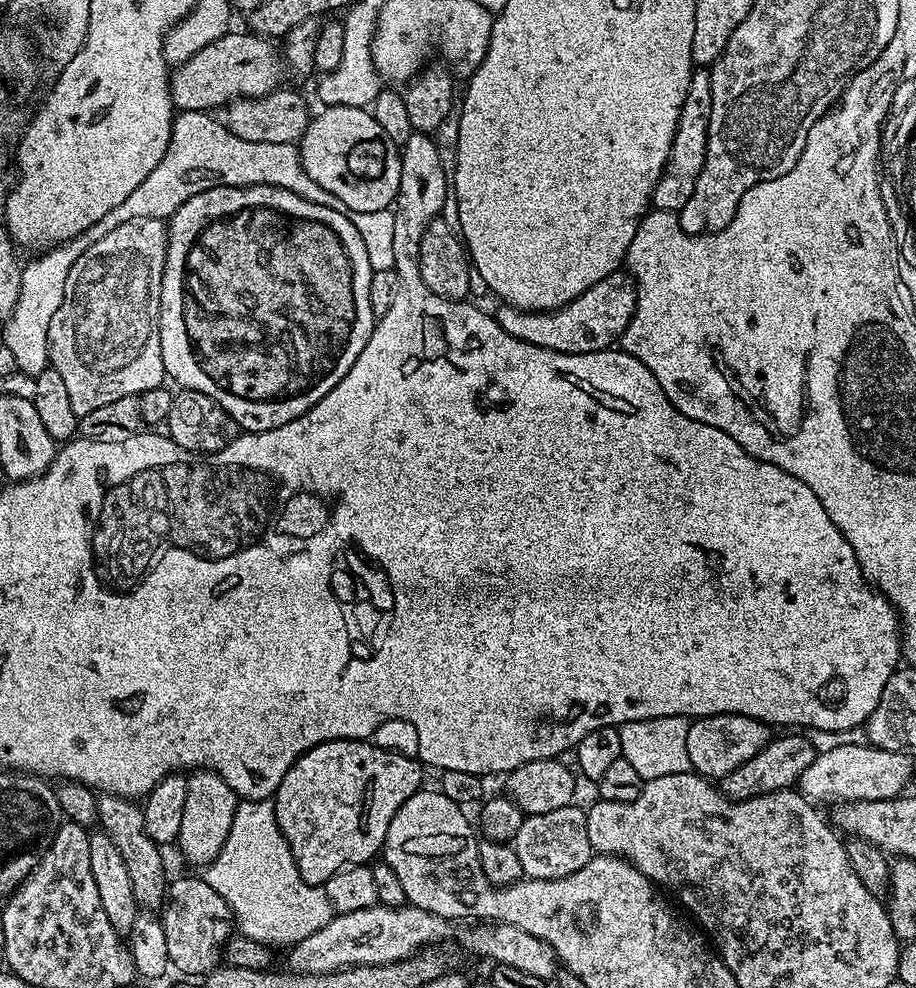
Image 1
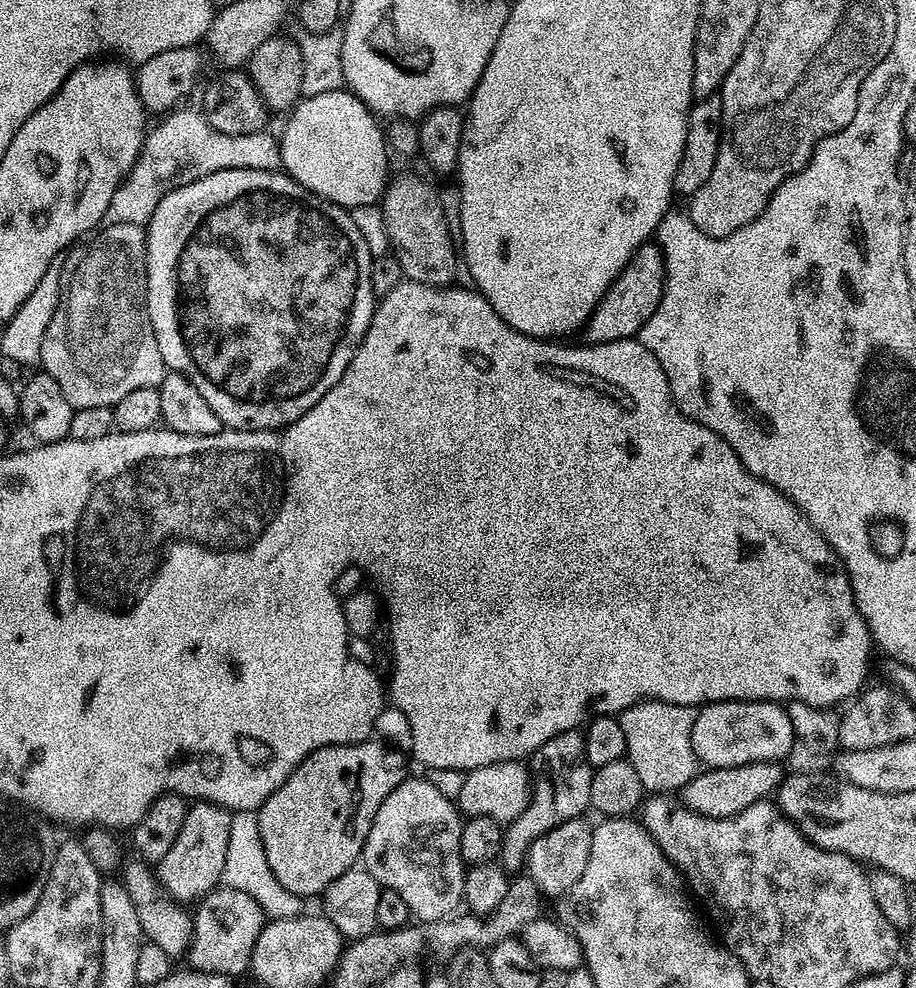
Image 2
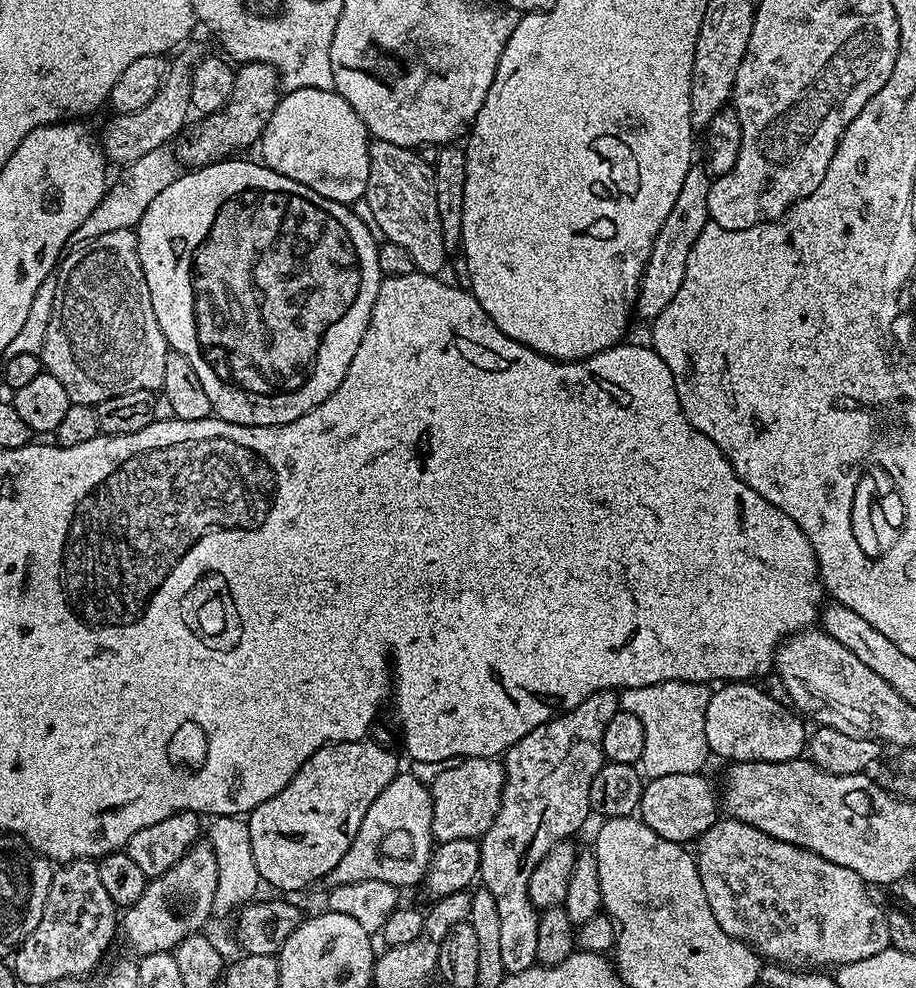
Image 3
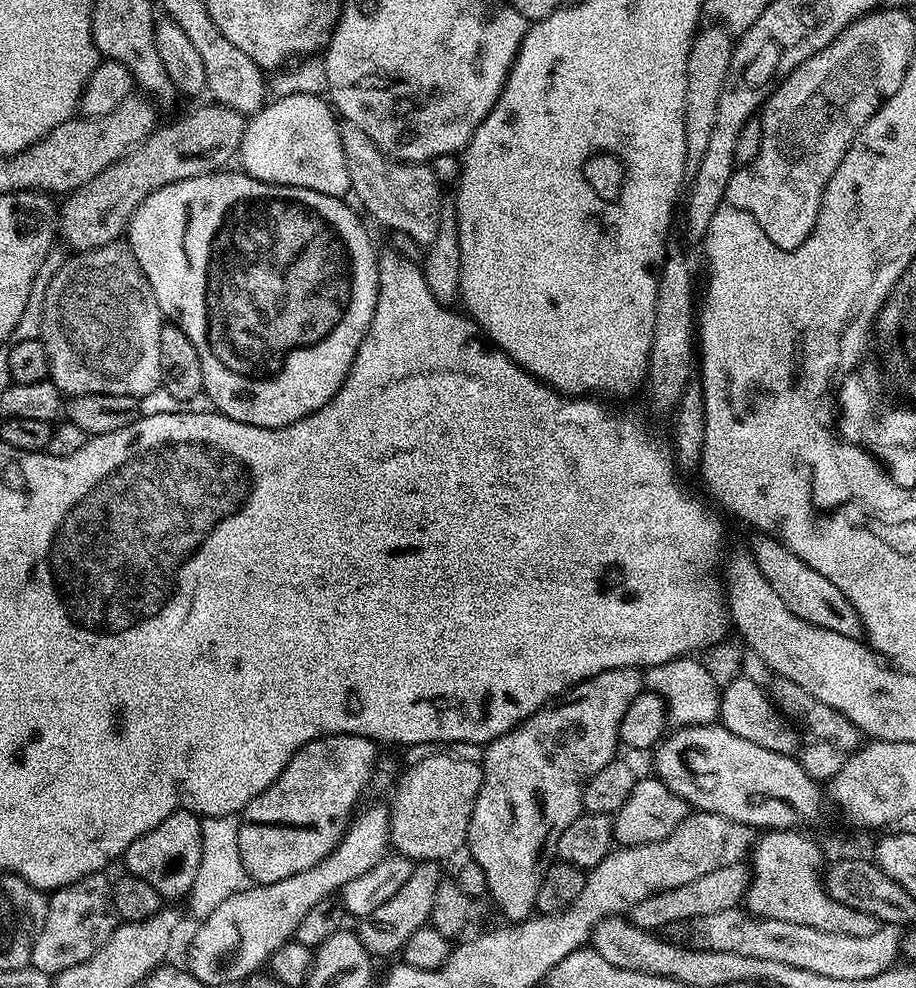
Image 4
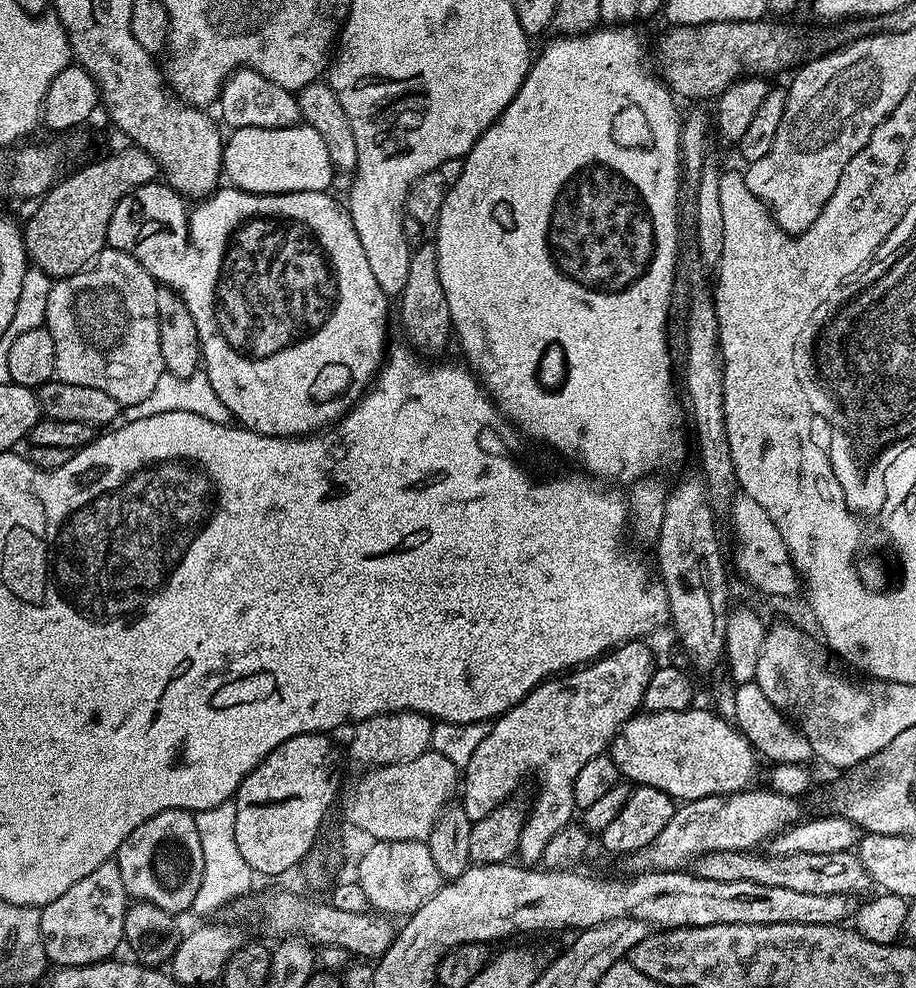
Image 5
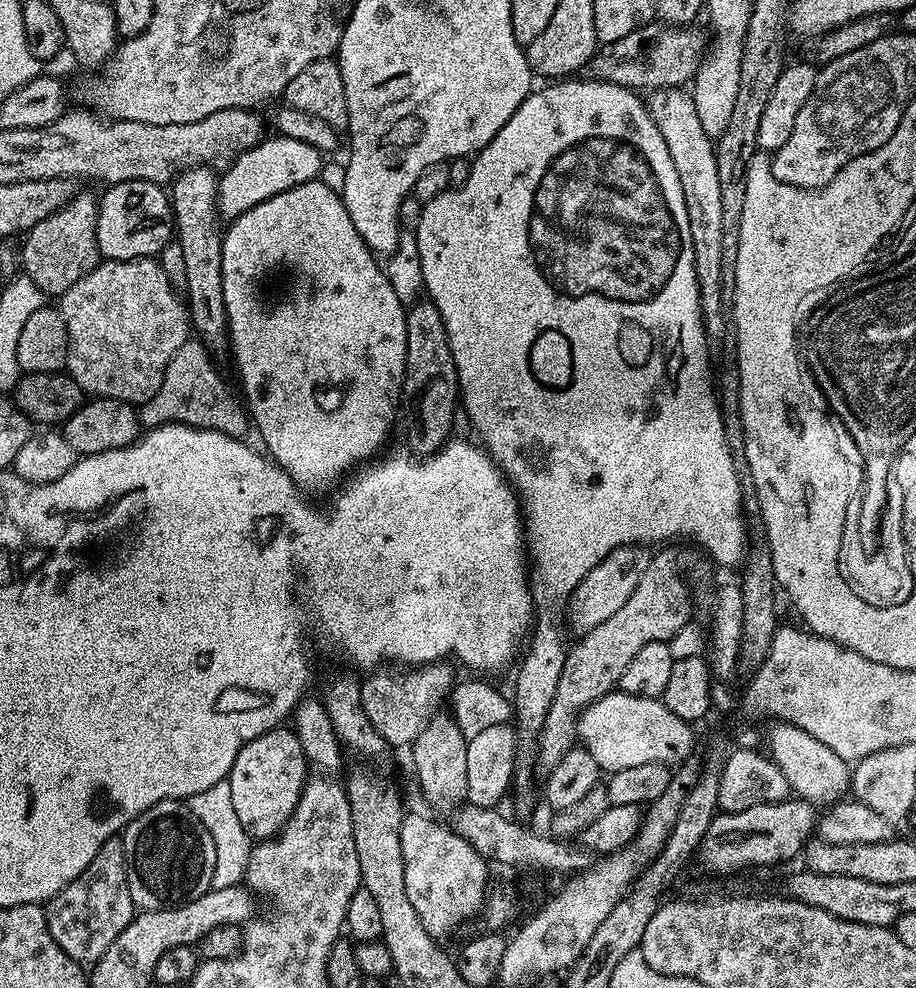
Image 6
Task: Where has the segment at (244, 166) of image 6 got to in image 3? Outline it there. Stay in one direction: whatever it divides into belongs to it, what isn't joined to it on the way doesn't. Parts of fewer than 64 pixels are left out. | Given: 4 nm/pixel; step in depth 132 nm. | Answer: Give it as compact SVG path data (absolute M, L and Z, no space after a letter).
M294 90L281 95L274 114L270 114L270 122L266 122L266 130L260 136L258 149L259 159L270 170L322 194L322 198L352 206L364 199L366 182L370 178L369 143L368 127L358 114L354 114L346 98L334 90Z

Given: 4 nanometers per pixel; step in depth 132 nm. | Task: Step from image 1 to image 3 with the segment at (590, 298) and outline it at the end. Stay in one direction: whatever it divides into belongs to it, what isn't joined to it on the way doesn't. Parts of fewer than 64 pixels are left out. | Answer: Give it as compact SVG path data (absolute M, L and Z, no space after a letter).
M694 166L688 171L682 182L682 190L678 190L678 199L674 202L670 214L666 214L666 222L662 222L662 230L658 230L658 238L654 238L654 246L650 246L650 258L640 279L634 309L635 315L641 316L645 322L651 322L658 314L662 314L662 310L666 310L666 306L674 302L678 286L682 286L690 250L698 240L698 234L702 234L702 230L710 223L706 198L710 198L712 181L713 177L707 167Z

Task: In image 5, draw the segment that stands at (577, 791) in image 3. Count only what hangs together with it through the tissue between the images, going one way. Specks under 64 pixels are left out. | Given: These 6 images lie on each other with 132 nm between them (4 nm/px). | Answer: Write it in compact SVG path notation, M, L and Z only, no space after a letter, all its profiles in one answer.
M643 639L630 640L619 648L583 665L567 674L557 674L539 684L526 698L519 700L509 712L502 713L491 721L491 728L486 738L482 739L468 765L462 768L462 806L466 810L466 818L473 822L486 818L499 804L513 795L512 792L527 776L540 779L540 793L536 801L531 801L528 817L522 826L518 856L525 865L536 866L544 859L544 851L550 838L558 834L566 825L573 823L572 812L577 811L574 802L574 778L578 778L582 766L590 762L590 758L598 758L609 751L610 741L615 738L622 725L629 718L641 711L646 686L650 686L650 678L658 667L658 661L652 657Z

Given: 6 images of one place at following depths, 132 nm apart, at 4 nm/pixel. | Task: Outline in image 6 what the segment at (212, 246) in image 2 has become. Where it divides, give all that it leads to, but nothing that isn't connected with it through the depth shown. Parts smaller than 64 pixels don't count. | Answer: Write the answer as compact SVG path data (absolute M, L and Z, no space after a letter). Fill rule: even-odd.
M319 178L302 186L294 186L285 192L279 192L269 200L263 200L258 206L235 217L229 224L232 225L229 228L227 225L220 241L222 294L228 315L230 352L236 355L236 368L240 371L240 384L244 387L243 399L246 401L246 411L255 431L257 428L261 438L264 439L263 447L267 455L290 474L292 481L301 490L312 493L319 488L331 489L332 480L339 481L349 470L371 461L385 447L383 444L387 442L388 435L392 432L392 423L396 420L396 407L402 404L401 396L404 390L408 317L406 306L394 294L381 261L366 246L358 230L354 230L354 222L350 222L350 214L346 214L343 195L330 190L330 186L326 186ZM145 180L113 184L107 191L104 197L102 195L99 197L96 210L96 237L101 257L104 260L139 260L159 257L166 242L174 236L174 217L169 193L161 185L151 184Z

